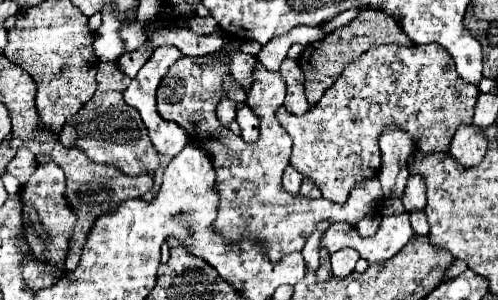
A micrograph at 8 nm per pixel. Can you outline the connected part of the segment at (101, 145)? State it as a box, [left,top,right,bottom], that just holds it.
[58,62,158,176]

